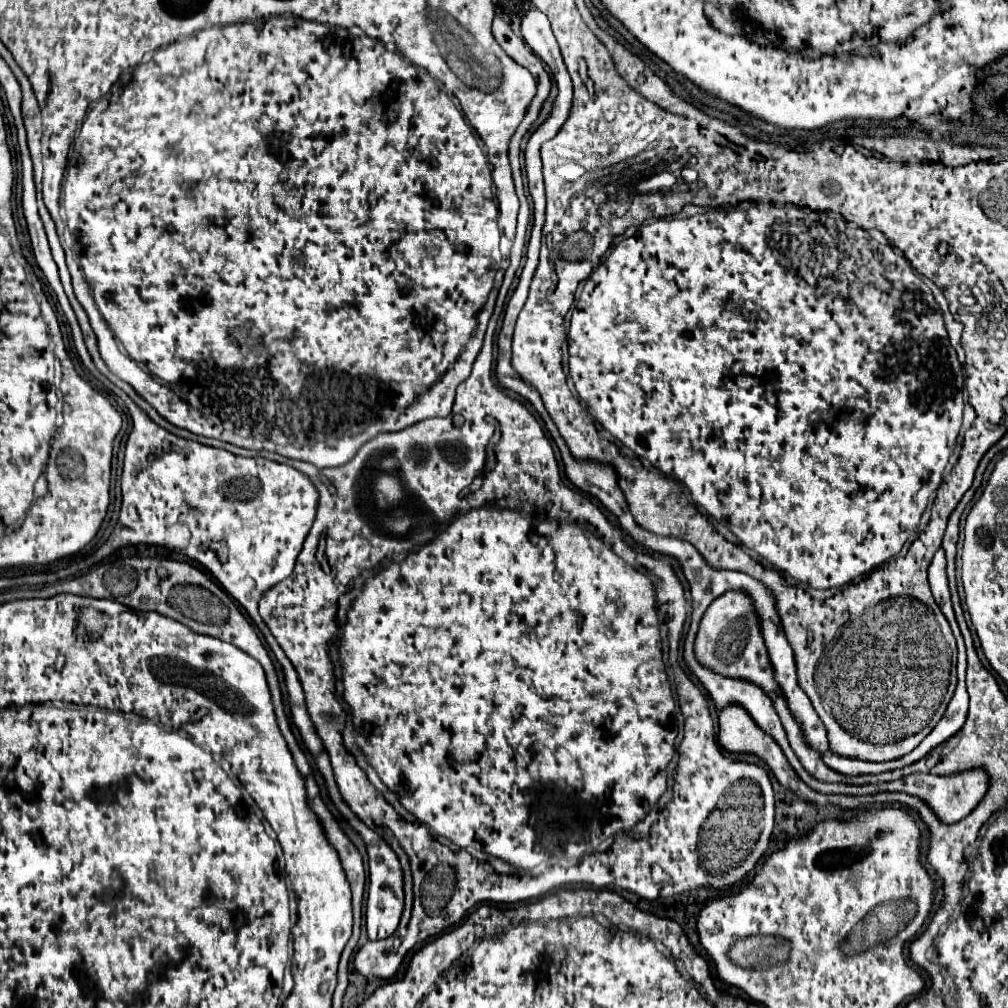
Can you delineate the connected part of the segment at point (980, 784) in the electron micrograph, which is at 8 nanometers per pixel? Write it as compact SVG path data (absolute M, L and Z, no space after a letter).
M969 770L969 776L955 776L953 788L939 788L939 802L929 806L939 820L959 822L981 802L987 786L985 770Z

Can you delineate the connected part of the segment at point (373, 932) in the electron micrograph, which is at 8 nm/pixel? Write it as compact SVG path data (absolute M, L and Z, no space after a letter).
M327 786L327 794L331 798L331 802L335 804L335 808L341 812L343 820L363 838L365 846L367 846L367 854L369 854L369 892L367 892L367 912L365 912L365 928L367 928L367 936L369 940L383 940L387 936L391 936L397 926L399 926L399 918L401 918L401 910L403 910L403 878L401 878L401 866L399 866L399 858L395 856L395 852L389 848L389 844L377 836L371 828L367 828L349 808L347 804L341 800L337 786Z

